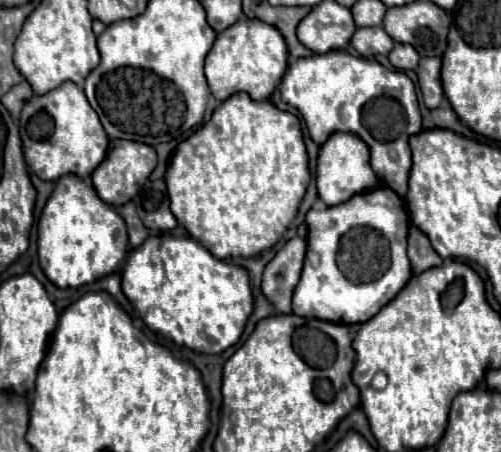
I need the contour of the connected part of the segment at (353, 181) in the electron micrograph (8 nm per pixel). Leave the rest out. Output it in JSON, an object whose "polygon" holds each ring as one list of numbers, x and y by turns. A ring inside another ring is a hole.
{"polygon":[[333,133,319,151,317,161,317,191,325,205,335,207,349,201,353,195,367,193,381,187,369,165,369,147,353,133]]}

